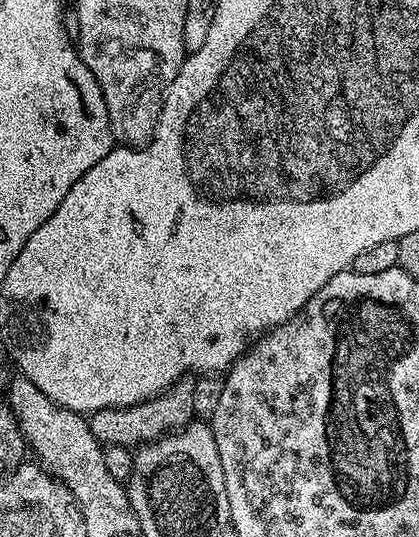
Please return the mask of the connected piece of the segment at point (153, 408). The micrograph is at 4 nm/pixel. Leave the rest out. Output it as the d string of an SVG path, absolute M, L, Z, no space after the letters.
M181 379L175 381L165 393L143 401L141 405L132 405L128 409L103 409L88 417L88 426L101 446L123 445L136 447L141 443L155 441L165 433L183 429L194 419L194 387L196 381Z

